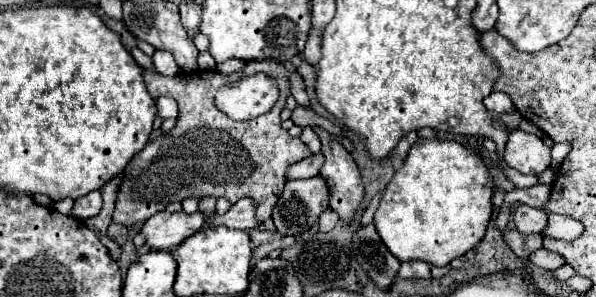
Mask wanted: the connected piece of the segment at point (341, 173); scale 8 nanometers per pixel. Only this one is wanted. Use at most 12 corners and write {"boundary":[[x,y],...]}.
{"boundary":[[312,129],[326,157],[330,209],[350,221],[364,197],[360,171],[334,135]]}

